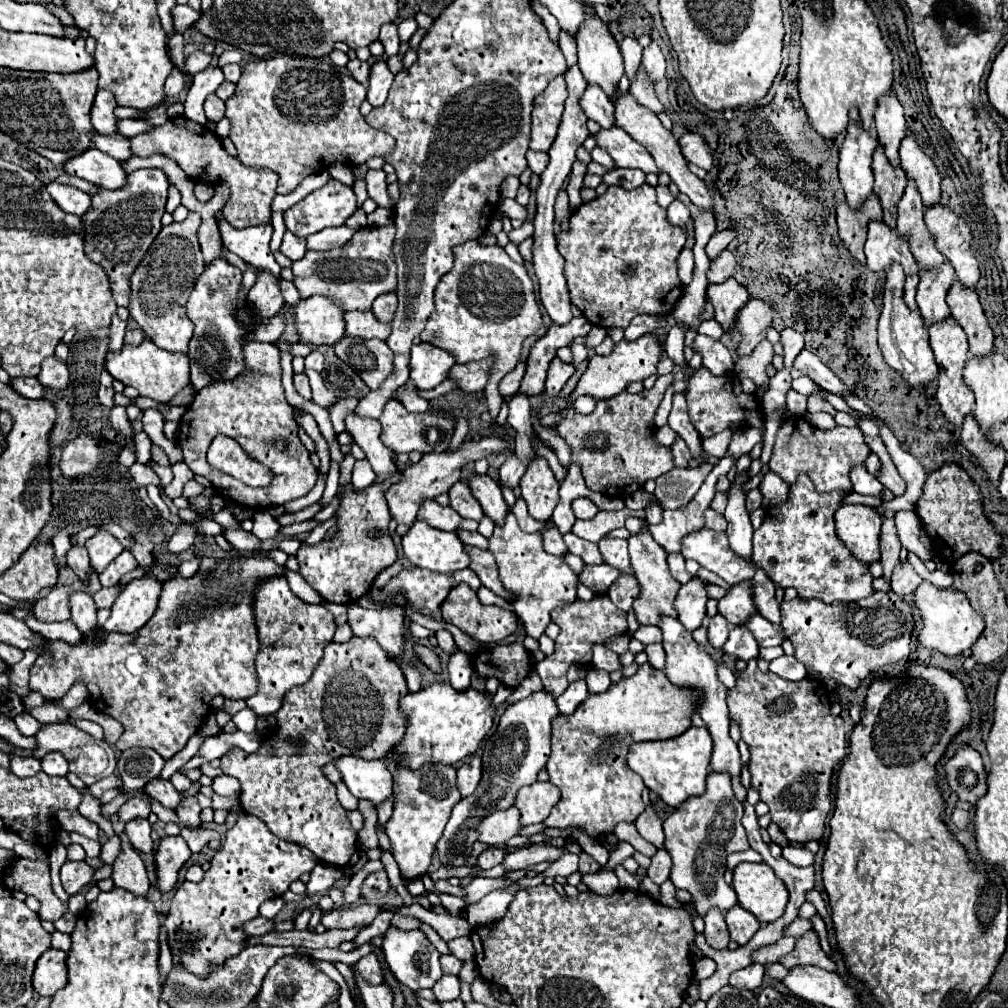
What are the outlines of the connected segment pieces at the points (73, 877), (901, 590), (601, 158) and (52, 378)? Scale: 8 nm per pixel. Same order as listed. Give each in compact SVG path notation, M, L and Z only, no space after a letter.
M67 860L63 866L61 866L61 882L63 882L63 888L67 894L77 894L81 892L93 878L95 870L83 862L83 860Z
M901 562L891 576L891 590L897 594L911 594L923 580L917 576L909 562Z
M593 148L593 152L591 152L591 158L593 158L593 162L597 162L597 164L601 164L601 166L605 166L607 168L607 172L611 172L613 168L615 168L615 164L613 164L613 160L611 160L611 156L605 152L605 150L601 150L601 148Z
M51 356L43 362L41 374L37 378L41 380L41 384L45 384L45 388L51 388L57 392L63 392L69 386L69 370L55 356Z

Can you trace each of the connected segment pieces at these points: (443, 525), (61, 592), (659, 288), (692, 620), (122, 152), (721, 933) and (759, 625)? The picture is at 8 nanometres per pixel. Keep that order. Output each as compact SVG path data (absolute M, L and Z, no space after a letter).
M425 500L423 506L419 508L419 514L417 514L419 520L427 522L429 526L433 528L439 528L439 530L457 530L459 524L461 524L461 516L453 510L453 508L443 508L439 506L435 500Z
M59 580L55 590L37 600L33 606L33 614L41 622L63 622L69 620L69 594L73 590L73 582L69 580Z
M643 184L633 190L609 186L601 198L581 204L571 214L571 228L559 232L557 248L565 258L565 278L571 302L583 316L601 328L627 328L637 314L669 314L681 296L677 256L685 244L685 230L667 222L665 210L655 200L655 188Z
M693 578L687 584L681 586L677 600L675 600L675 608L677 608L677 618L679 622L685 626L687 632L693 632L701 626L703 618L707 616L705 610L705 602L707 602L707 592L703 588L705 580L701 578Z
M93 132L91 144L93 144L93 148L99 148L101 152L113 156L119 162L123 162L131 156L129 138L125 138L121 134L117 134L117 136L99 136L99 132Z
M709 908L705 914L705 938L713 948L727 948L729 934L723 920L723 912L719 908Z
M753 614L749 616L749 620L745 620L741 626L749 628L749 632L755 636L759 646L781 646L783 642L783 632L773 626L771 622L767 622L761 614Z

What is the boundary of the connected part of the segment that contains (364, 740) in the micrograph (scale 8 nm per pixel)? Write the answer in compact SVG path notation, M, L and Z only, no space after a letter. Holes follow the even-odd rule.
M351 638L345 644L329 644L325 646L325 654L315 668L311 680L303 686L297 686L285 694L283 706L279 708L277 716L277 732L273 734L273 744L265 740L255 754L241 752L235 748L221 758L223 774L235 776L241 782L241 808L247 814L261 818L267 828L287 842L301 844L309 848L321 862L331 866L347 866L351 854L357 850L355 838L357 832L351 828L347 820L345 808L339 804L335 796L335 784L331 784L323 774L321 766L333 762L343 754L363 756L367 760L383 758L405 734L405 720L399 712L399 698L405 696L407 684L401 668L385 654L373 638ZM299 742L303 748L297 750L289 744ZM281 800L285 800L285 808L275 808Z

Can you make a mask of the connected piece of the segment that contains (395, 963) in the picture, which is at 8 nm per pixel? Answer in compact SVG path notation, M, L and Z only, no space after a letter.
M389 926L383 934L383 952L389 962L389 968L393 974L407 984L411 990L419 988L431 988L441 978L441 966L439 966L439 952L429 942L429 938L421 930L399 930L397 926Z

